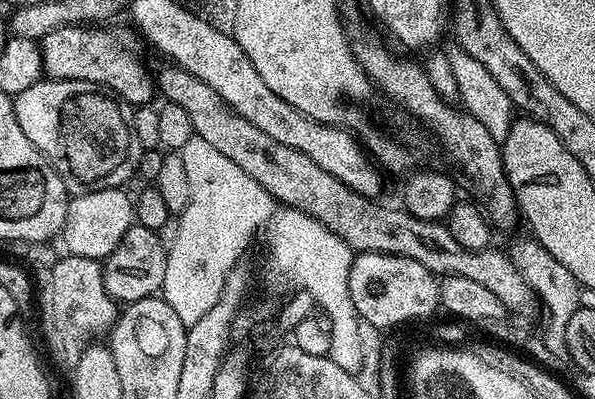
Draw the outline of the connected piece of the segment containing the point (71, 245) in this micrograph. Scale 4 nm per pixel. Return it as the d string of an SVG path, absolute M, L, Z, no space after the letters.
M124 187L95 190L82 196L74 195L67 206L67 218L61 228L60 239L65 240L64 251L70 256L82 256L101 262L119 246L123 234L135 222L135 204Z

